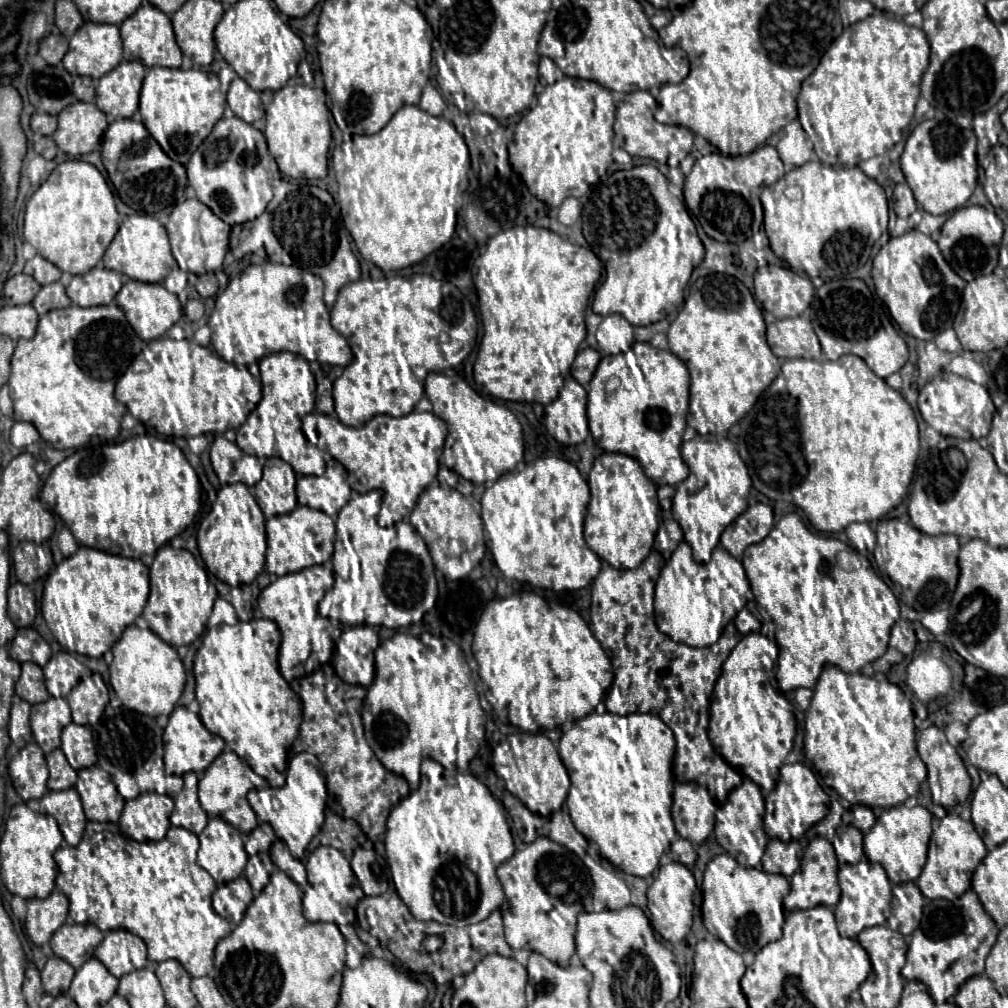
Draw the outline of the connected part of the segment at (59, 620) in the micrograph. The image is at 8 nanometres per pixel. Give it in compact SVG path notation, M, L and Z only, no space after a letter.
M81 546L73 556L65 558L49 576L43 590L41 614L57 638L57 642L75 654L87 654L89 658L99 658L121 638L123 630L131 626L143 612L149 598L149 568L141 560L131 560L123 556L111 556L107 552Z

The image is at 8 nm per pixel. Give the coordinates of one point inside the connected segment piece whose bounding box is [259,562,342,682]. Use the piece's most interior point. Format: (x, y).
(291, 601)

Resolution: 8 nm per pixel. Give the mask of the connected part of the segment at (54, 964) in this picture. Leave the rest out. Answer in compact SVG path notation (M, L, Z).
M53 956L51 960L47 960L45 968L41 970L43 990L51 996L67 994L73 976L75 976L75 968L71 968L71 964L67 964L65 960Z

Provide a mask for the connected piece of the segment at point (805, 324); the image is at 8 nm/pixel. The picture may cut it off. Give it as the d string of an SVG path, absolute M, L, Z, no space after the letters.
M803 316L775 320L773 324L769 324L767 342L777 358L823 360L823 352L811 328L811 322Z

